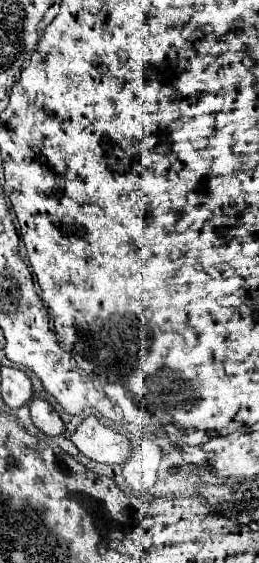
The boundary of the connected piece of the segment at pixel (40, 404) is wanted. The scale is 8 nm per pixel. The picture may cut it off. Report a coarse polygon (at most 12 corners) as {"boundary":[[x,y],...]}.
{"boundary":[[31,399],[31,419],[45,435],[65,433],[65,423],[45,399]]}

